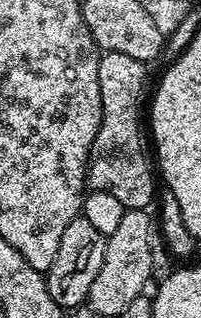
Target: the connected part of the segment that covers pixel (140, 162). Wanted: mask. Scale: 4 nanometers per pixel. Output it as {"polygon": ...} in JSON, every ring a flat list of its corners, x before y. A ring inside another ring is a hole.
{"polygon":[[104,52,99,59,99,66,97,67,97,83,101,83,101,107,103,114,101,115,101,127,97,127,97,139,93,139,93,147,91,154,87,160,87,189,96,189,97,191,106,191,109,195,114,195,116,199,121,199,124,210,129,209,147,209,148,206,156,200,157,192,155,193,155,181,157,185,157,169,153,164,153,153,149,148,149,133,145,128,145,102,149,97,149,85,147,89,147,69,148,66,142,61,132,59,130,55,121,55,120,53]]}

